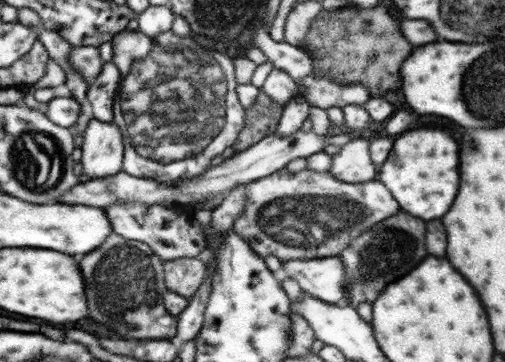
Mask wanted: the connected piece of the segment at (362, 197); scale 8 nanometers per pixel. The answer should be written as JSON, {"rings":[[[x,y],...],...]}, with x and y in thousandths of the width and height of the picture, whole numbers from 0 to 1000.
{"rings":[[[564,461],[529,489],[495,503],[487,555],[485,583],[463,610],[463,635],[491,669],[509,704],[519,713],[545,704],[556,724],[667,707],[723,635],[786,597],[792,583],[790,555],[750,494],[723,506],[683,506],[651,470],[620,472],[608,464],[580,478]]]}

